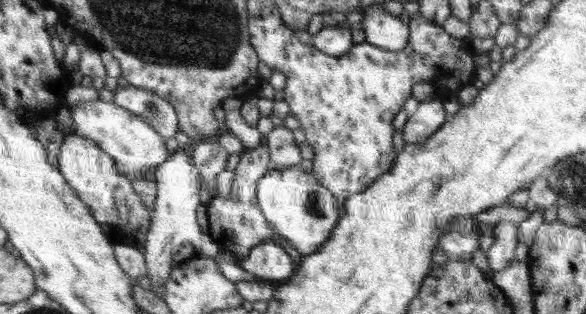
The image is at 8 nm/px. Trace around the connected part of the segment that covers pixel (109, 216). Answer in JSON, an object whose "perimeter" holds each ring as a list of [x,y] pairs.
{"perimeter":[[[68,134],[59,150],[57,167],[66,183],[75,191],[76,197],[86,204],[92,217],[104,228],[105,236],[113,244],[144,244],[151,212],[134,192],[130,180],[119,171],[112,156],[102,152],[94,141]]]}

